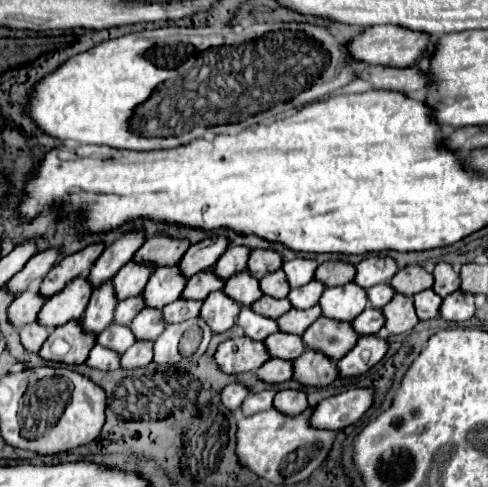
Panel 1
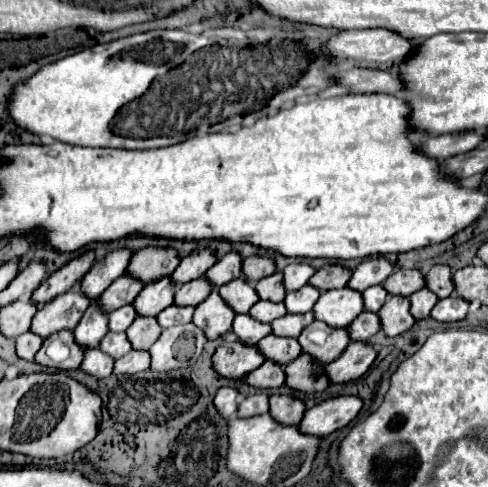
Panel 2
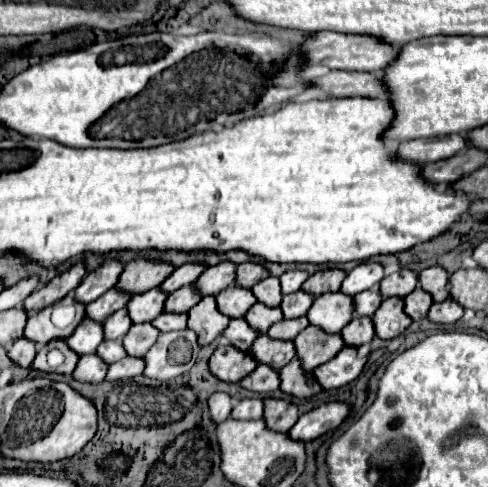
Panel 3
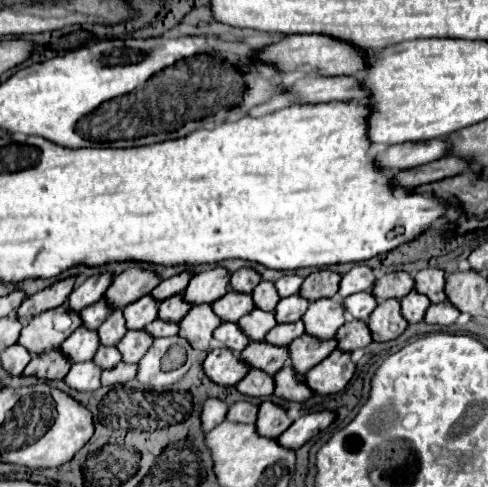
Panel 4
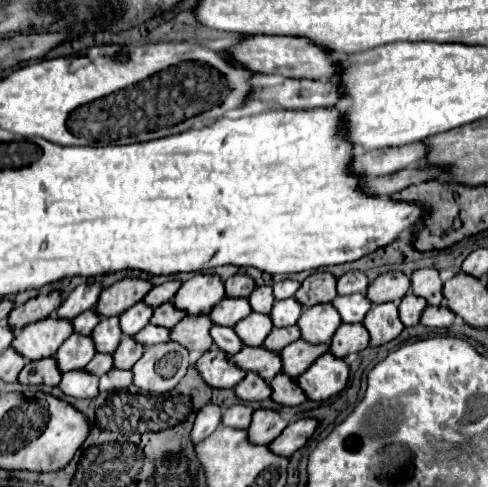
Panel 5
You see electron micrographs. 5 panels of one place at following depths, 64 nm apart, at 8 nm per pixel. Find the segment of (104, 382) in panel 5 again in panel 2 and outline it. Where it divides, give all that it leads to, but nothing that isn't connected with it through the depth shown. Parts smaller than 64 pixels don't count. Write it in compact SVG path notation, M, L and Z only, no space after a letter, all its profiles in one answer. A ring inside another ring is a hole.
M130 350L126 356L118 358L114 364L114 374L136 374L150 368L150 352L148 350Z

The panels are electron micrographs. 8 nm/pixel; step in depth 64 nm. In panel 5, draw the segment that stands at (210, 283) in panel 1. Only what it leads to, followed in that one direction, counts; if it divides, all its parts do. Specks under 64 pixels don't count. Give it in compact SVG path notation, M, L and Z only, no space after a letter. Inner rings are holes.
M170 300L170 302L160 304L160 306L154 310L154 316L152 316L150 322L152 322L152 324L158 324L158 326L172 328L172 326L176 326L184 316L186 316L186 312L180 310L180 308L176 308L176 306L174 306L174 300Z

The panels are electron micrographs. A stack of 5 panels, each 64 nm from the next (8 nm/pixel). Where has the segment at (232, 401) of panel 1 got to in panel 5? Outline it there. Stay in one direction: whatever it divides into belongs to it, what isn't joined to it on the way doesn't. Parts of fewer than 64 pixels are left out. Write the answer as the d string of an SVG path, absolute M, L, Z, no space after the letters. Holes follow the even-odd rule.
M206 404L194 422L192 428L192 442L198 444L200 440L204 440L208 434L212 434L222 422L222 408L218 404Z

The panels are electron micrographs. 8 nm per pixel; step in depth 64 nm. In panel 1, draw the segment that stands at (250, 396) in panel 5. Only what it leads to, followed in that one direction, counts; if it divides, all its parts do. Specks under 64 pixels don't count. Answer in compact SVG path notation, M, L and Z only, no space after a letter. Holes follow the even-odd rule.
M270 358L264 366L258 368L258 378L268 382L268 384L280 384L292 378L292 364L290 360L280 360L280 358Z

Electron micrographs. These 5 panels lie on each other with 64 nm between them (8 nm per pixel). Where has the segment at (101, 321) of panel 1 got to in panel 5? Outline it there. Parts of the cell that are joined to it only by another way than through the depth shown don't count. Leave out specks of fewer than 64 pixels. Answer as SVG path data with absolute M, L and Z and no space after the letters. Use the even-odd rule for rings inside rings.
M72 334L56 352L56 360L60 362L60 370L68 372L74 368L84 368L92 356L96 354L94 340L90 336Z

